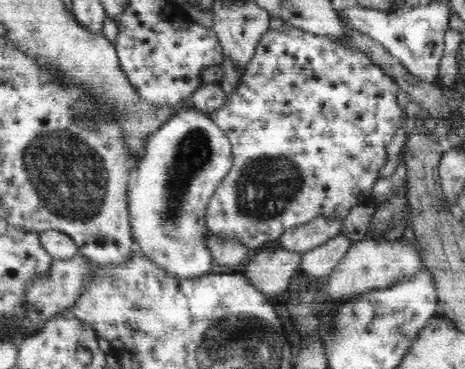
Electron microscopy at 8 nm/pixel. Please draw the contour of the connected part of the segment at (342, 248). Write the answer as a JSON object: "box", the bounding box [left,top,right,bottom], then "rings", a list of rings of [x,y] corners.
{"box":[299,233,353,278],"rings":[[[339,233],[327,241],[327,244],[319,245],[319,247],[304,253],[299,271],[307,277],[325,278],[341,261],[341,258],[345,257],[345,252],[353,244]]]}

